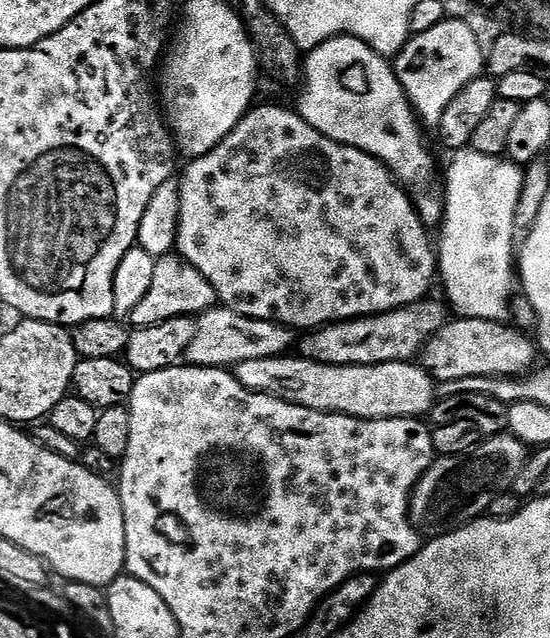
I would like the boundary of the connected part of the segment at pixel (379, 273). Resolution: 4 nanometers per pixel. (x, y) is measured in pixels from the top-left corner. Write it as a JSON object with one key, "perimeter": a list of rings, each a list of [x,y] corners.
{"perimeter":[[[259,105],[247,112],[237,123],[237,127],[220,145],[212,151],[206,153],[203,157],[196,157],[190,162],[191,165],[183,173],[183,182],[178,182],[177,192],[179,194],[179,228],[177,230],[177,253],[178,256],[184,257],[193,267],[197,267],[197,271],[201,271],[201,275],[205,275],[205,279],[209,279],[209,283],[216,291],[218,300],[222,302],[226,308],[237,311],[237,315],[245,315],[249,319],[257,319],[258,321],[274,321],[280,325],[286,325],[292,330],[307,329],[306,331],[314,331],[324,325],[334,325],[338,321],[354,321],[356,317],[374,317],[377,313],[388,313],[394,309],[405,309],[408,305],[415,305],[418,301],[424,300],[428,296],[427,293],[434,285],[437,285],[437,249],[431,245],[431,237],[428,226],[424,225],[423,220],[419,217],[419,211],[415,208],[412,194],[397,180],[394,173],[387,166],[381,164],[377,158],[369,156],[365,151],[354,149],[348,145],[341,145],[338,141],[329,139],[325,135],[321,135],[321,131],[317,131],[303,117],[299,116],[294,108],[282,109],[279,105]]]}

